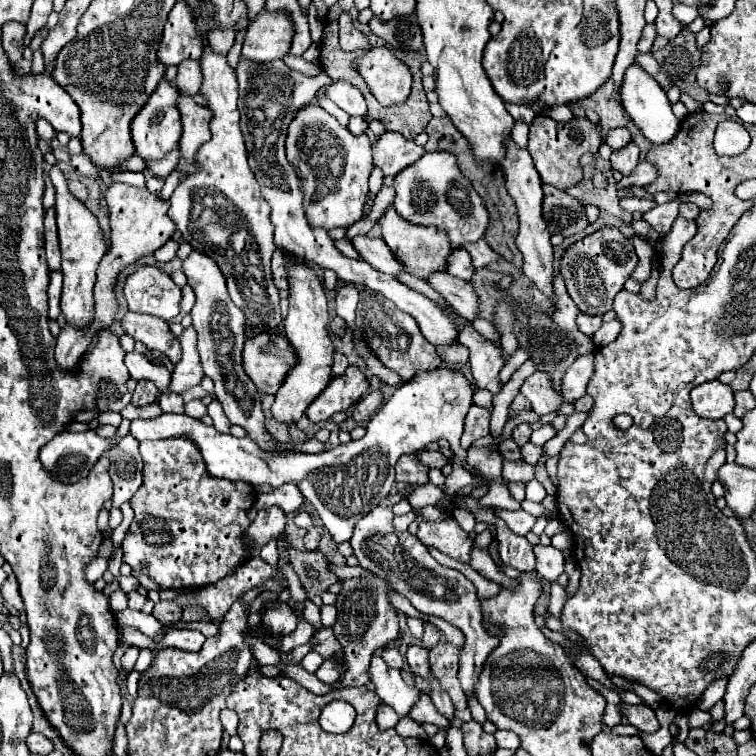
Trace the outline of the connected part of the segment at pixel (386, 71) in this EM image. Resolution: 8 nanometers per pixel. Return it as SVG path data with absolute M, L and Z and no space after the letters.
M372 47L354 67L366 79L370 91L382 105L396 105L408 99L412 88L410 69L398 61L390 49Z

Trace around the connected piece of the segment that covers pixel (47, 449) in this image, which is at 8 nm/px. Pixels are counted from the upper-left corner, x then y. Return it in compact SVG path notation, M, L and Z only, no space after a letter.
M60 431L40 449L40 461L48 475L62 483L78 483L88 477L94 463L108 449L110 441L96 433Z

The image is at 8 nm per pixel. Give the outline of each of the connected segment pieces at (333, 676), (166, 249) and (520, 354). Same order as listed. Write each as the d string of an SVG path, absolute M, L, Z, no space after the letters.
M335 659L325 660L315 672L318 679L324 684L333 684L340 675L344 674L344 666Z
M170 239L170 241L166 241L166 243L154 253L154 257L156 257L158 261L172 261L172 259L176 257L178 247L180 247L180 245L178 245L174 239Z
M519 347L511 356L510 361L501 369L499 377L502 383L507 383L512 374L527 360L530 355L526 349Z

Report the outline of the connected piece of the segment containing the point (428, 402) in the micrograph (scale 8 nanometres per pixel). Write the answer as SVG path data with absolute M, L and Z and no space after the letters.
M434 369L414 375L410 381L402 383L394 395L372 415L366 425L366 435L358 441L326 449L316 455L294 453L294 451L264 451L250 437L234 437L218 433L214 427L204 425L198 419L176 413L162 413L156 419L134 419L130 435L138 441L146 439L168 439L170 435L190 435L198 449L202 451L206 469L214 477L244 481L252 487L272 485L282 487L294 483L302 497L316 509L324 527L336 543L348 541L354 525L366 511L378 507L394 487L394 465L400 455L414 454L438 439L446 439L455 451L455 464L445 478L445 492L457 497L457 492L469 485L473 476L463 467L467 450L460 445L464 433L464 419L472 407L474 389L472 383L456 369Z

